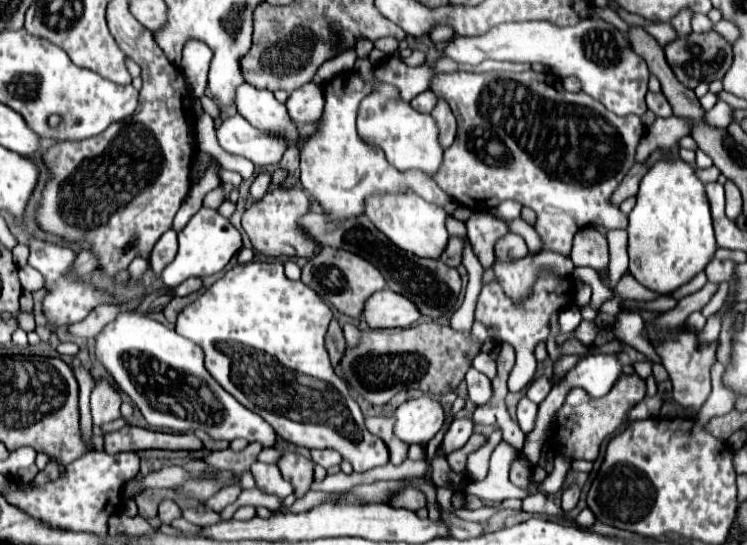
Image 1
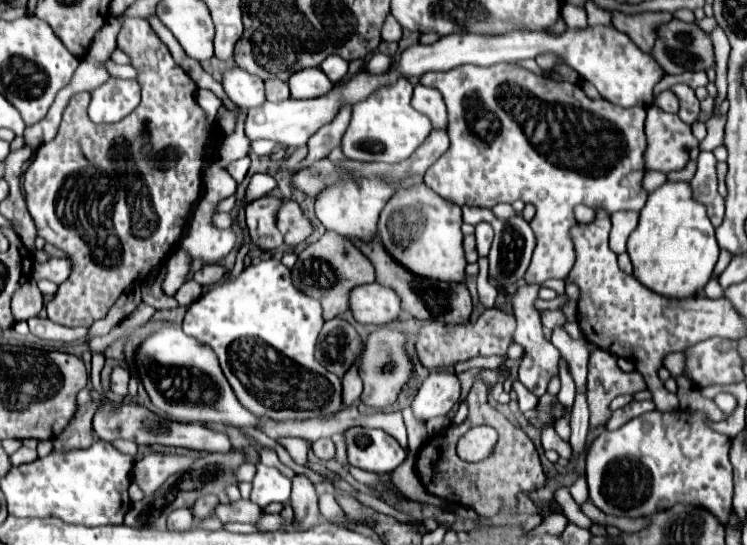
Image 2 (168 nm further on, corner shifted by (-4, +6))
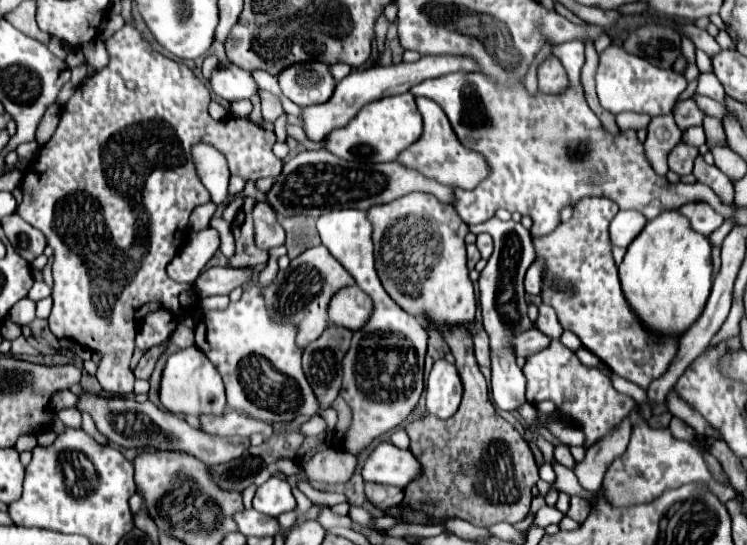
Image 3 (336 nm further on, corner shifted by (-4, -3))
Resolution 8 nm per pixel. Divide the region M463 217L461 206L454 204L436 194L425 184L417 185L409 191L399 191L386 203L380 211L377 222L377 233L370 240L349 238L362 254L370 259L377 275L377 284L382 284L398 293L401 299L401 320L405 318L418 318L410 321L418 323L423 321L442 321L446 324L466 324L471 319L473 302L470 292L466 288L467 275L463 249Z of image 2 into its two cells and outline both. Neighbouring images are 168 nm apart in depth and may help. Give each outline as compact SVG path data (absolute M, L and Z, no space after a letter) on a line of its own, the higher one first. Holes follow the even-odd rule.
M425 184L399 191L380 211L377 233L386 251L414 275L446 283L465 281L467 275L463 249L461 206L436 194Z
M378 233L367 241L349 238L349 242L352 242L362 254L370 259L377 275L377 284L382 284L398 293L402 304L402 313L400 314L402 321L405 321L405 318L418 318L410 321L420 323L436 320L456 325L466 324L471 319L473 302L470 292L466 288L466 281L446 283L446 281L431 281L426 277L414 275L413 272L407 271L406 267L399 264L394 256L390 255L390 252L386 251Z

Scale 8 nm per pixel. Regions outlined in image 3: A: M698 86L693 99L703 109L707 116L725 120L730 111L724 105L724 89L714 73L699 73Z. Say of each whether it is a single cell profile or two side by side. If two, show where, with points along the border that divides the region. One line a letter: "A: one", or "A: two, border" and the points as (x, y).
A: two, border (695, 94), (710, 96), (723, 104)

